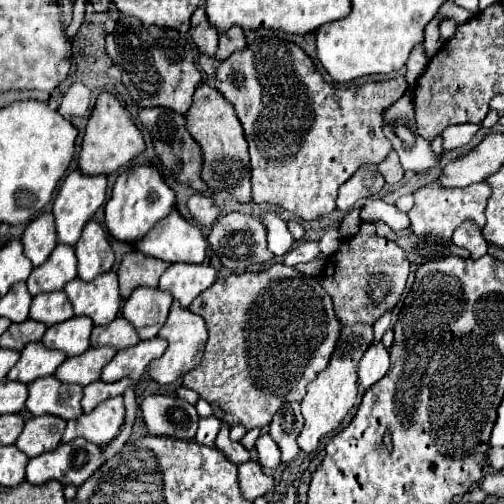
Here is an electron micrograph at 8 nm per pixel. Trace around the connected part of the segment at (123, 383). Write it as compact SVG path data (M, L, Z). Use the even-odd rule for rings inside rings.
M121 379L121 381L115 381L115 383L95 381L95 383L85 385L85 387L83 387L83 399L81 399L83 413L93 411L101 401L105 401L105 399L109 399L109 397L121 395L127 387L129 387L129 381L127 381L127 379Z

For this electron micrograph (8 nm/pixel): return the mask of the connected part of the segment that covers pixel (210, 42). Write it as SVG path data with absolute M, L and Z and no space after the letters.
M203 7L193 13L189 33L201 55L209 55L209 57L215 55L219 35L215 33L215 29L211 29L211 25L207 25L207 17L203 17Z

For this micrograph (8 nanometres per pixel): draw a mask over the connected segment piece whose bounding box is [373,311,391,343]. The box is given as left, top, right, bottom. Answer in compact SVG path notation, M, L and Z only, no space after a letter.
M387 311L373 327L375 327L375 339L373 339L373 343L377 343L377 341L381 341L381 337L383 337L383 333L389 329L389 323L391 323L391 311Z

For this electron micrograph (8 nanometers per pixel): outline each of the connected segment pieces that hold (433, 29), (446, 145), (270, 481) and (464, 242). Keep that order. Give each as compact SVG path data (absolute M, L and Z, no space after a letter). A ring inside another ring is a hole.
M437 17L425 27L425 55L431 59L437 51L439 51L439 47L441 47L441 41L439 41L439 31L437 31L437 27L439 27L439 21L437 21Z
M463 123L463 125L449 125L441 137L443 137L443 149L449 151L449 149L457 149L465 143L471 141L471 137L477 133L479 125L471 125L471 123Z
M247 461L239 465L239 487L247 501L255 501L275 487L275 479L267 475L259 463Z
M463 221L463 223L455 229L451 241L453 241L455 245L459 245L459 247L465 247L465 249L471 253L471 259L479 259L481 255L487 253L487 247L489 247L487 241L483 239L481 229L477 227L475 221Z

